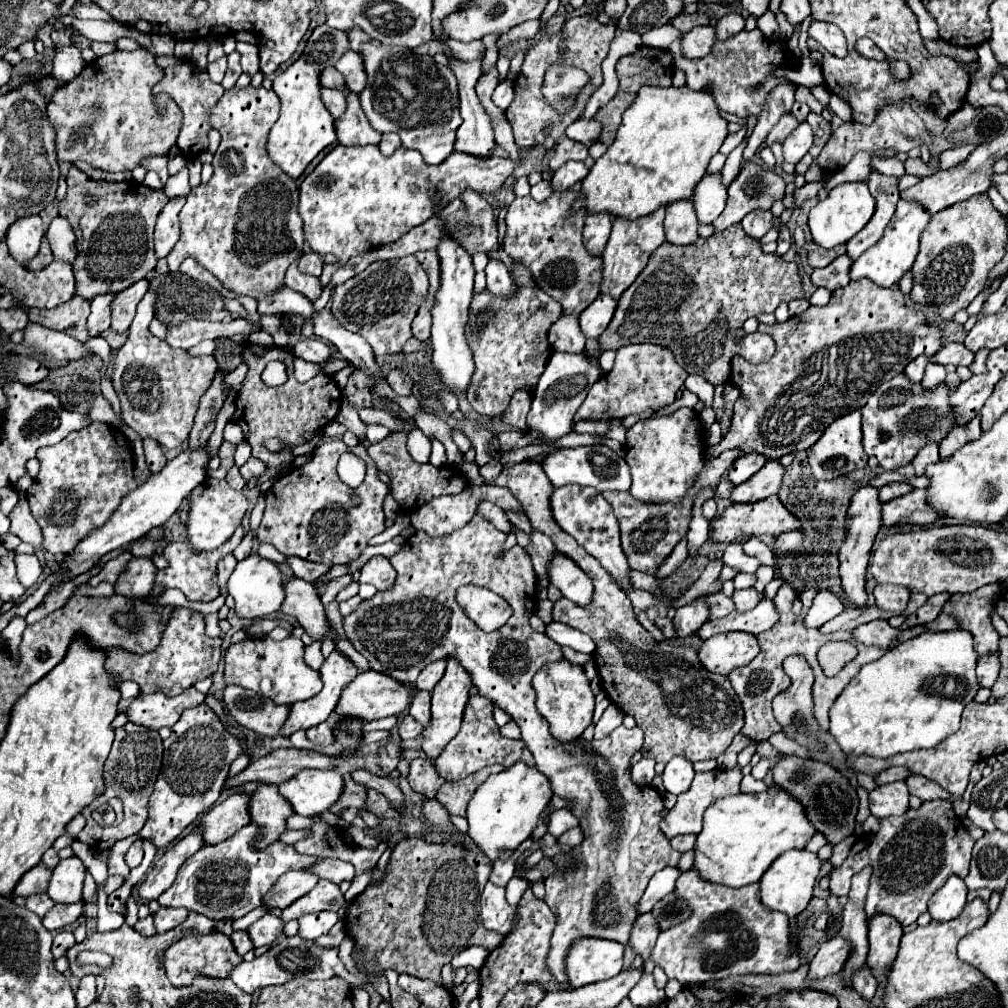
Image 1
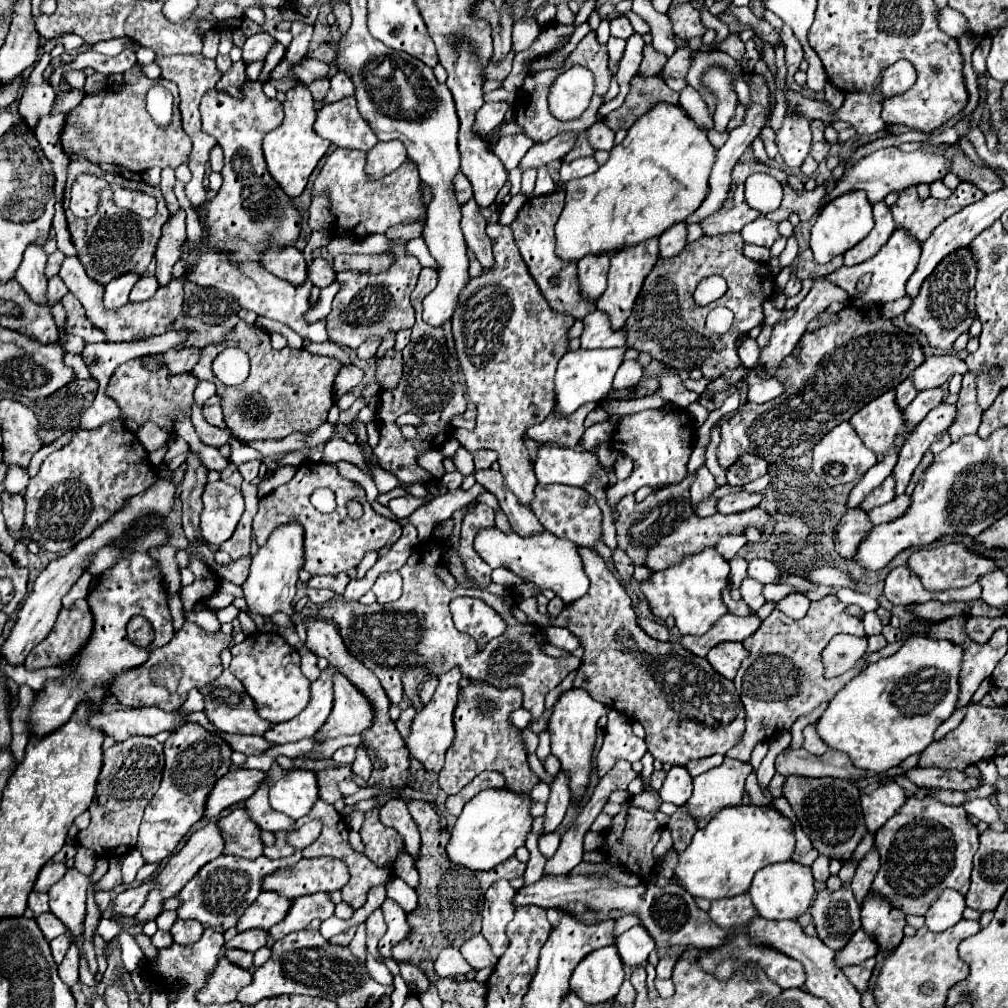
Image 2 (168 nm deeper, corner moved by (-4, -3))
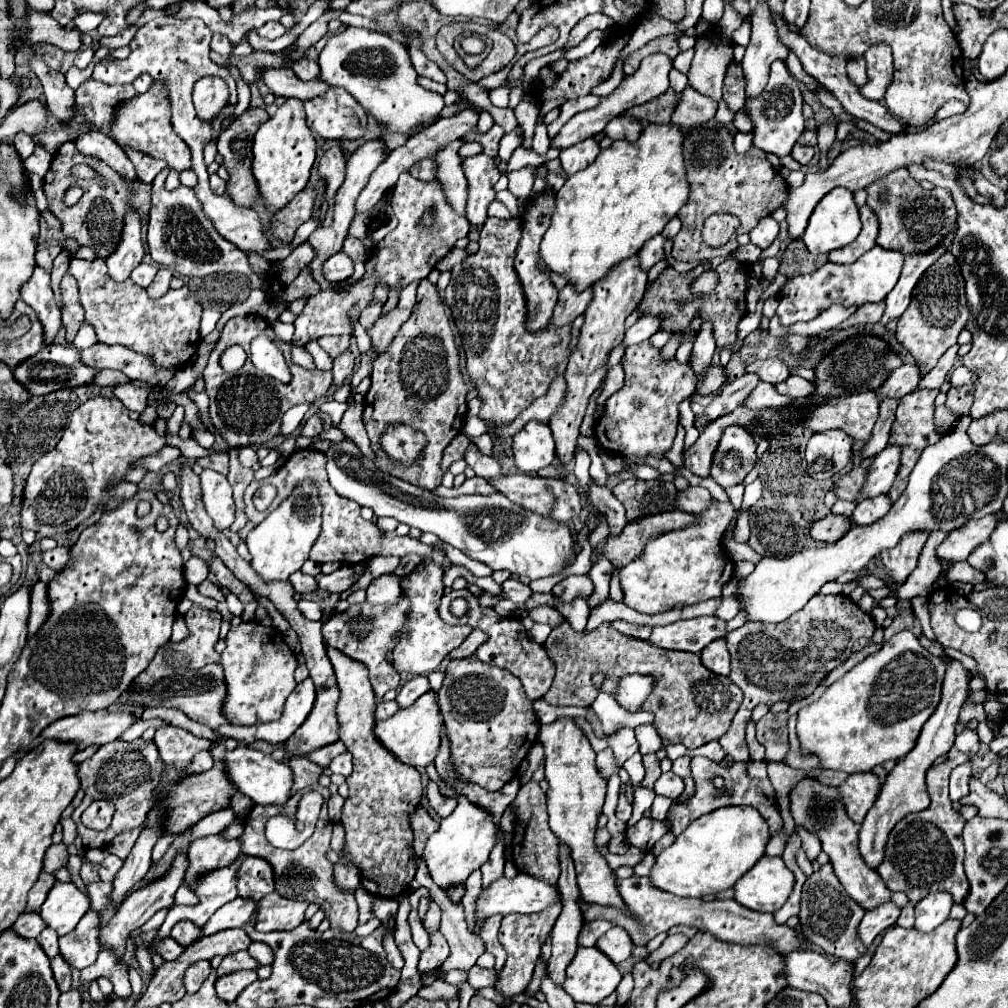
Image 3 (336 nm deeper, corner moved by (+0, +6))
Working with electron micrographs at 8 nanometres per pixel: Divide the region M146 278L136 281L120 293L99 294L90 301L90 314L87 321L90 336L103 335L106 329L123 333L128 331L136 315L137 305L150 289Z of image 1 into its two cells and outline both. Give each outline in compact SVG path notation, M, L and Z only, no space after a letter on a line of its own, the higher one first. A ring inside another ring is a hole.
M146 278L136 281L133 285L116 293L111 305L111 326L115 332L128 331L136 315L137 305L143 300L147 290L150 289L149 280Z
M116 293L99 294L90 301L90 314L87 321L90 336L103 335L111 326L111 305L115 300Z

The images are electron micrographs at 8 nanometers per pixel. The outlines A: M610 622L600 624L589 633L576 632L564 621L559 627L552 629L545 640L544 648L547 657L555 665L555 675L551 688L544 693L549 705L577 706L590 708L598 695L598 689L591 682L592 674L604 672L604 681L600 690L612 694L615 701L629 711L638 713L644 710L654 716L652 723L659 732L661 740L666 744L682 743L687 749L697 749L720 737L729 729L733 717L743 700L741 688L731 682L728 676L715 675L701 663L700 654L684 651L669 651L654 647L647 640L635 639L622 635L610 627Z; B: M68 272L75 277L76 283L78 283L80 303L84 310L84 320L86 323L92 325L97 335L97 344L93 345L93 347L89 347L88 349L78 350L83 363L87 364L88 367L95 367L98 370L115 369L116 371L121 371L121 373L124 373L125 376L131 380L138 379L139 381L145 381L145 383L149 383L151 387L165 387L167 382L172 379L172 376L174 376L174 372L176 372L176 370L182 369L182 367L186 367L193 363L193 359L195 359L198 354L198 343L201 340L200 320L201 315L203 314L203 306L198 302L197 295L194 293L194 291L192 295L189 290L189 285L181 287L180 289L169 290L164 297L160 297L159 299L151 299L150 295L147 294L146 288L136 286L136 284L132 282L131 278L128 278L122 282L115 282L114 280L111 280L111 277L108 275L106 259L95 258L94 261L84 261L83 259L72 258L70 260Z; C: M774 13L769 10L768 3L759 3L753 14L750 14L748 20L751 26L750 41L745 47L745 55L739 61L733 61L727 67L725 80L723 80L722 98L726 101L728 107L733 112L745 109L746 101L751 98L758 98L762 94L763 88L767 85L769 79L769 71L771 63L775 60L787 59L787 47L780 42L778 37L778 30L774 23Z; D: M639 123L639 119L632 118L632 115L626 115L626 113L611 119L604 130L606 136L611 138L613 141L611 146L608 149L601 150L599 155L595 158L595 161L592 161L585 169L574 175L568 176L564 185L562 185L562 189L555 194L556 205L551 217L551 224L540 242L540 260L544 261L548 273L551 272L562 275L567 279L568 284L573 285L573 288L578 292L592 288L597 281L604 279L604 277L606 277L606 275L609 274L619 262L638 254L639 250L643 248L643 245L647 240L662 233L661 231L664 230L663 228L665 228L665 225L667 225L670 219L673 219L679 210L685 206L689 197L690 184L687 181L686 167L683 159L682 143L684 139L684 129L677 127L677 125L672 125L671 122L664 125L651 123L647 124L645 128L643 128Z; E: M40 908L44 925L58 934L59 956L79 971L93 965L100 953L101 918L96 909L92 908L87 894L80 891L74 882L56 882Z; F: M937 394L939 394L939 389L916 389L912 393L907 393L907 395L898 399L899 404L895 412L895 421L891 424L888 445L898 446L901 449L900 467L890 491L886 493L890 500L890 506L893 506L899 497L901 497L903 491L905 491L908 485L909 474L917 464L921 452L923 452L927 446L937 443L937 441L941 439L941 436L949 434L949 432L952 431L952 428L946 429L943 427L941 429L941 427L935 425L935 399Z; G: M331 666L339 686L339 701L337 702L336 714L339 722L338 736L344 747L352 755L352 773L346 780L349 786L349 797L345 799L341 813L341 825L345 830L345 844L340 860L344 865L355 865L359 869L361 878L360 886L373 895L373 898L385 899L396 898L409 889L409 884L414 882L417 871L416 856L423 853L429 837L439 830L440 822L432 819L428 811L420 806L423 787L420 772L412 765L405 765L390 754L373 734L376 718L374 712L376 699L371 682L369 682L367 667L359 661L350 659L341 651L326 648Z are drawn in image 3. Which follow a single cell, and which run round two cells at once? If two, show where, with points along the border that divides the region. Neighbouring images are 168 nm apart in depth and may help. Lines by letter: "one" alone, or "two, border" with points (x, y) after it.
A: two, border (613, 693), (615, 682), (623, 673), (650, 674), (655, 683), (642, 709)
B: two, border (98, 343), (122, 344), (146, 354), (158, 367), (167, 367), (173, 372)
C: two, border (740, 63), (743, 72), (745, 98), (747, 100)
D: two, border (643, 128), (638, 137), (631, 142), (623, 139), (613, 141)
E: two, border (91, 908), (82, 915), (69, 932), (58, 936)
F: one
G: two, border (419, 806), (409, 815), (410, 828), (413, 834), (411, 848), (416, 855)

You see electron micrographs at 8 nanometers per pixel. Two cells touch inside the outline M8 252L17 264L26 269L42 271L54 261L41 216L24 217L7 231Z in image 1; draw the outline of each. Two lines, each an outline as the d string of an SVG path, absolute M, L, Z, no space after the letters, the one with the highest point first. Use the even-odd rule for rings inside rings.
M41 216L24 217L15 221L7 231L5 240L8 252L17 264L26 267L39 253L45 230Z
M43 238L39 253L28 262L26 269L42 271L54 261L53 253L50 248L49 240Z

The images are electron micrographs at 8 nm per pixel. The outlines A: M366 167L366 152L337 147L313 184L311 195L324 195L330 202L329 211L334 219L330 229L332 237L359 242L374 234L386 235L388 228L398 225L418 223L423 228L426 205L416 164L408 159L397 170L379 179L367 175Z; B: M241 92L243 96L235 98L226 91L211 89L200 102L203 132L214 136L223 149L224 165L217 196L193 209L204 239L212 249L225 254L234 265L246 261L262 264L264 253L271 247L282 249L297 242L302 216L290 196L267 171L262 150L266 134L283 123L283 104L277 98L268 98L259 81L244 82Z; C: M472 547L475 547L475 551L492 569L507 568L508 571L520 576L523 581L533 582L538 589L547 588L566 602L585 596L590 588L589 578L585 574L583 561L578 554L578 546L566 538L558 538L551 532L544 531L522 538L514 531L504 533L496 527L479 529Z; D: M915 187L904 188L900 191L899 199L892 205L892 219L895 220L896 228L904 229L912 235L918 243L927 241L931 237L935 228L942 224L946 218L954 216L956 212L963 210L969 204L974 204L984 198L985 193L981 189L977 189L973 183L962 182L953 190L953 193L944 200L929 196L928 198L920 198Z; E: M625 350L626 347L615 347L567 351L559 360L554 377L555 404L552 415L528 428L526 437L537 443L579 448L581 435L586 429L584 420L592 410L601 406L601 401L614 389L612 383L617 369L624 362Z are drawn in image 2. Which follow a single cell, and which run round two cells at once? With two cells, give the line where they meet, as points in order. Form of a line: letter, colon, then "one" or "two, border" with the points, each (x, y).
A: one
B: one
C: one
D: one
E: two, border (600, 401), (588, 401), (566, 416), (552, 415)

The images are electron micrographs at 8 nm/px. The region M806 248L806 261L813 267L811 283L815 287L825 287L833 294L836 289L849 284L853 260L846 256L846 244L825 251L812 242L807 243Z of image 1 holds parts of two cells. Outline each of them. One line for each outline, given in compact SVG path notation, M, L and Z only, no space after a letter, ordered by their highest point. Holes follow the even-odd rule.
M812 243L806 244L806 252L807 252L807 262L808 265L811 265L813 268L825 268L828 267L831 262L836 257L840 257L841 255L846 254L846 244L842 244L839 246L835 246L833 249L823 250L820 247Z
M846 254L836 257L828 267L813 268L811 283L815 287L825 287L833 294L836 289L845 287L850 282L849 270L853 260Z

